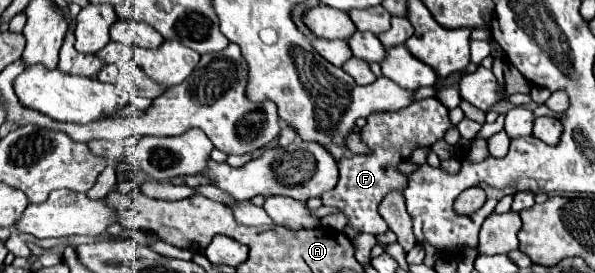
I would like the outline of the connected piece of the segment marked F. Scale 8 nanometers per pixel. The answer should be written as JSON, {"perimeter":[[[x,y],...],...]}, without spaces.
{"perimeter":[[[437,97],[415,101],[407,109],[399,109],[395,113],[385,111],[369,115],[367,125],[361,129],[361,139],[371,149],[371,153],[343,157],[339,161],[339,183],[335,189],[323,193],[323,205],[339,209],[349,219],[349,227],[357,233],[387,233],[387,223],[383,217],[379,217],[379,203],[391,191],[403,193],[409,181],[409,177],[397,167],[405,163],[417,147],[429,147],[443,139],[451,127],[453,123],[449,119],[449,109]]]}

